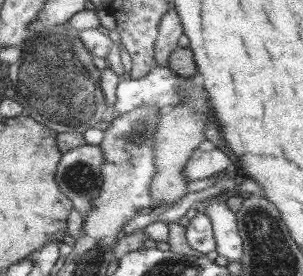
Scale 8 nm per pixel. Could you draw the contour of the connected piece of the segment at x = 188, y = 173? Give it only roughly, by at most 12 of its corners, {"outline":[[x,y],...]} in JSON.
{"outline":[[208,140],[183,167],[186,182],[210,178],[232,166]]}

